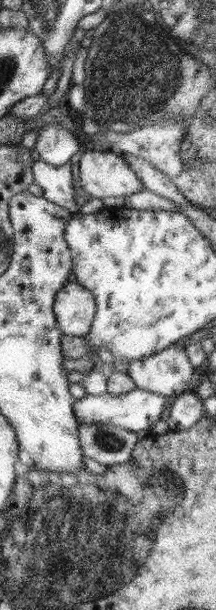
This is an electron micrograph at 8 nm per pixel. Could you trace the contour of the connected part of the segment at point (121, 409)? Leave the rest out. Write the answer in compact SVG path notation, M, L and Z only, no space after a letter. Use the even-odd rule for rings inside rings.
M136 387L121 395L111 395L109 392L101 395L87 394L74 403L74 412L78 424L111 425L137 433L143 430L150 431L156 425L161 419L165 403L167 398L164 395L157 395Z

